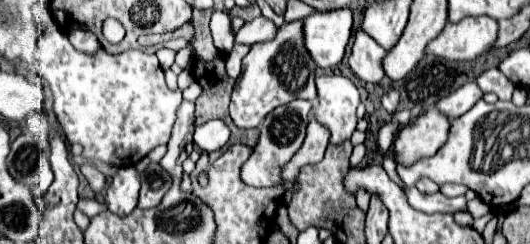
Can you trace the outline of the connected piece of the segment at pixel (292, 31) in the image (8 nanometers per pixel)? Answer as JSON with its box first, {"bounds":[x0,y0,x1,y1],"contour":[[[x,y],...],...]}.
{"bounds":[230,20,318,128],"contour":[[[302,20],[288,22],[278,28],[274,40],[254,44],[250,52],[242,58],[242,74],[236,80],[230,100],[230,117],[238,128],[256,128],[274,108],[294,100],[294,94],[296,98],[312,102],[316,100],[318,94],[314,76],[316,76],[316,64],[304,44]]]}

